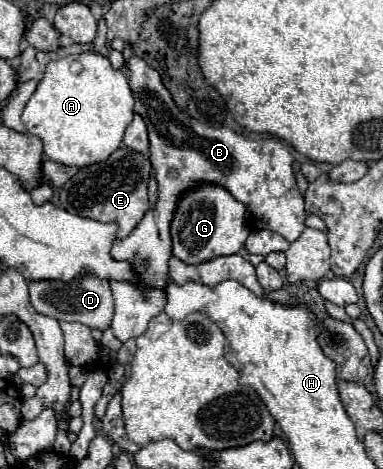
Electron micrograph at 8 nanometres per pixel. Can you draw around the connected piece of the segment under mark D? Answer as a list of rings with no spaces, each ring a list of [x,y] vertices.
[[[87,274],[87,278],[79,278],[79,282],[27,282],[29,296],[33,308],[39,314],[51,316],[55,320],[81,322],[91,330],[107,330],[113,318],[113,294],[109,282],[103,278],[95,278],[95,274]]]

